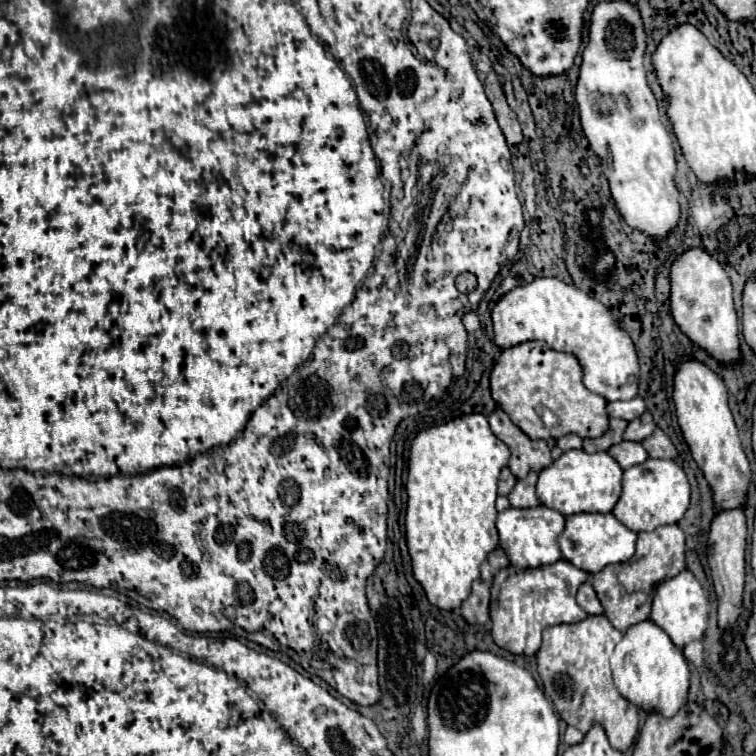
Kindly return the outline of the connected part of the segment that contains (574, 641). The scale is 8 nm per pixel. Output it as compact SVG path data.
M587 616L575 624L557 624L543 630L543 644L537 652L537 670L543 680L545 694L553 700L561 718L579 728L583 734L593 724L601 724L611 746L619 752L629 750L639 732L639 710L627 702L615 688L609 668L609 658L623 638L607 616Z

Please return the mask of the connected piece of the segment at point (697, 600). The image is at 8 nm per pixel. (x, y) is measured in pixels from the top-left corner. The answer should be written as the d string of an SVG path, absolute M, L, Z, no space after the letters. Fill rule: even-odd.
M683 570L679 576L659 584L653 596L653 610L649 620L653 620L661 630L665 630L679 650L683 650L687 644L695 640L703 640L709 620L709 602L705 598L703 586L695 580L695 576L689 570Z

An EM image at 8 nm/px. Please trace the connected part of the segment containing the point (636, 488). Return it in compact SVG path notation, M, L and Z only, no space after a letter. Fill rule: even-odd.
M647 458L643 464L623 472L623 492L613 508L613 516L633 532L655 530L665 524L677 524L689 508L689 496L687 474L677 462Z

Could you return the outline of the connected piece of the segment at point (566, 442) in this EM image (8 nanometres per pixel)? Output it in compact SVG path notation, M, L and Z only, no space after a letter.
M567 434L567 436L557 440L557 446L561 450L575 450L575 448L581 448L581 438L575 436L575 434Z

